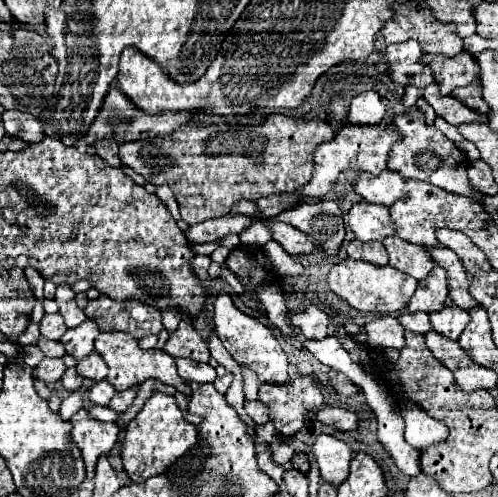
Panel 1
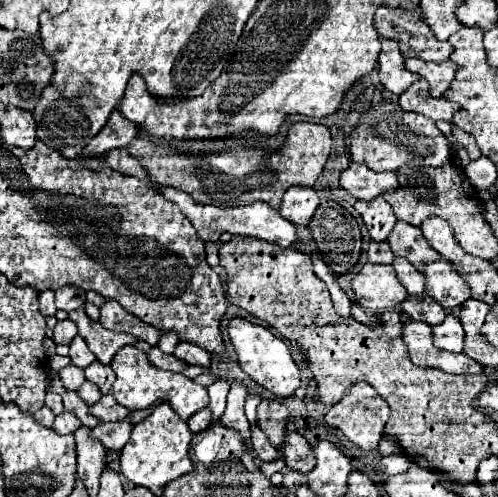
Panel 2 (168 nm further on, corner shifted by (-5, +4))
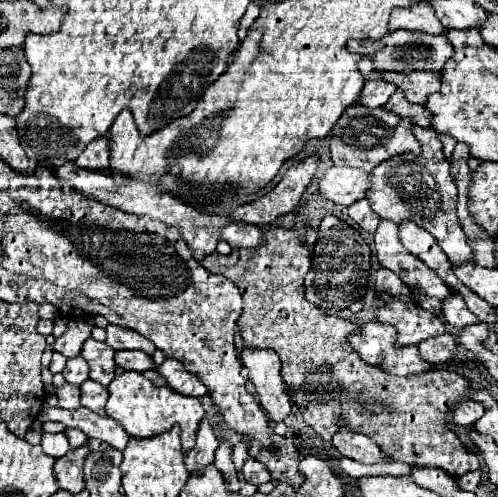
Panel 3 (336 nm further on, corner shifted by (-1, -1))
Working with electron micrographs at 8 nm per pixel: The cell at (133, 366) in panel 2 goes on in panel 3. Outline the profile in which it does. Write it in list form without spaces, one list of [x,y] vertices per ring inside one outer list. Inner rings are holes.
[[[123,372],[115,376],[115,380],[109,386],[109,400],[105,412],[109,418],[117,420],[129,436],[135,438],[157,436],[163,430],[171,430],[173,424],[179,424],[183,452],[187,452],[195,444],[195,430],[199,428],[199,422],[205,416],[205,408],[199,398],[175,394],[175,390],[171,390],[169,386],[155,386],[139,372]]]

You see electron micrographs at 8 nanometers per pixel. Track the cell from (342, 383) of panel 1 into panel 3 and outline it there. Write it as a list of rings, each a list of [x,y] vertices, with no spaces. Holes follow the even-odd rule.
[[[271,226],[265,230],[263,244],[259,248],[251,248],[251,250],[235,248],[227,256],[213,252],[207,258],[203,258],[201,264],[209,272],[221,274],[231,282],[235,282],[235,286],[243,296],[243,312],[237,320],[237,326],[239,326],[239,334],[245,340],[245,346],[271,348],[279,354],[281,376],[287,390],[291,392],[293,402],[301,410],[305,422],[311,424],[323,440],[331,440],[331,436],[337,432],[335,430],[337,416],[343,414],[349,426],[355,432],[359,430],[369,438],[373,438],[385,456],[401,460],[409,466],[441,468],[455,478],[481,468],[479,454],[469,450],[461,442],[457,432],[451,430],[451,420],[449,420],[451,410],[455,410],[455,406],[467,398],[471,390],[471,382],[465,376],[457,374],[455,370],[445,370],[445,368],[435,368],[421,376],[395,376],[395,374],[387,374],[385,370],[379,370],[379,366],[367,366],[367,362],[363,362],[359,354],[355,354],[351,342],[347,342],[347,338],[355,330],[359,330],[359,324],[345,318],[327,316],[323,310],[319,310],[319,306],[305,300],[303,280],[311,268],[311,250],[305,244],[301,244],[299,236],[293,230]]]

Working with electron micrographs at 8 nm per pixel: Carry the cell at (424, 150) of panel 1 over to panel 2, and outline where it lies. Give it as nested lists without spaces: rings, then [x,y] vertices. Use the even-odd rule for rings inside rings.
[[[383,101],[377,107],[369,107],[361,113],[361,119],[351,133],[351,159],[365,163],[375,171],[395,171],[403,163],[439,167],[451,159],[447,137],[437,125],[421,113],[409,113],[403,109],[393,111],[393,103]]]

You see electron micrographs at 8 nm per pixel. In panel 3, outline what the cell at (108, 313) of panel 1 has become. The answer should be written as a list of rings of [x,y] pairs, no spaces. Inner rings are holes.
[[[109,324],[105,328],[107,332],[107,344],[115,350],[143,350],[145,354],[153,354],[155,352],[155,346],[151,340],[143,338],[139,332],[135,330],[127,330],[123,326],[115,326],[115,324]]]

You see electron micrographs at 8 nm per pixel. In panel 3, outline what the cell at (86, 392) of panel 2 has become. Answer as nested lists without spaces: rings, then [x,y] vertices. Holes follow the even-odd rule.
[[[65,384],[65,386],[61,386],[61,388],[49,386],[49,390],[59,396],[59,406],[61,406],[61,408],[73,410],[73,408],[79,408],[79,406],[81,406],[79,386],[71,386],[71,384]]]

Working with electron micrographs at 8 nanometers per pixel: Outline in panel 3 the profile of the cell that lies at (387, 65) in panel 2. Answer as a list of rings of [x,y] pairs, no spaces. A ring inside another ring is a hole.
[[[361,58],[359,62],[361,74],[365,76],[365,86],[361,90],[361,104],[369,106],[369,108],[379,108],[383,106],[391,94],[395,94],[397,86],[393,82],[383,82],[383,76],[379,70],[373,70],[373,62],[371,58]]]

